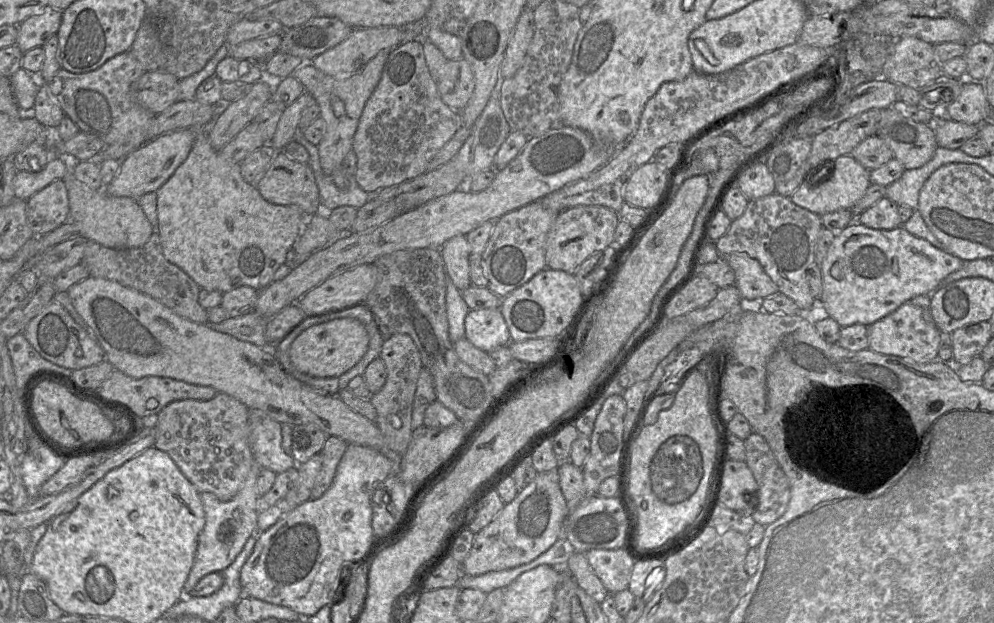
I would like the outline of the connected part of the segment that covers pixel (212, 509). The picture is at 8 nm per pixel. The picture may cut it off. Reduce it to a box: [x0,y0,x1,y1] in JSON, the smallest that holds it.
[184,461,262,596]

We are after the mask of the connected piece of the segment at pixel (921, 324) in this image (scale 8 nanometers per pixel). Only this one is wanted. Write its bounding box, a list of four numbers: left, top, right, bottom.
[868,302,940,363]

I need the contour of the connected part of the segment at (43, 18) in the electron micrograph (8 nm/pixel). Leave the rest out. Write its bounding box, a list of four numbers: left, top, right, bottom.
[17,8,62,53]

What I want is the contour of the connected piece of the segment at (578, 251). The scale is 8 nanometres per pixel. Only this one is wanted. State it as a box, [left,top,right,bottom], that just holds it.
[546,205,619,274]

